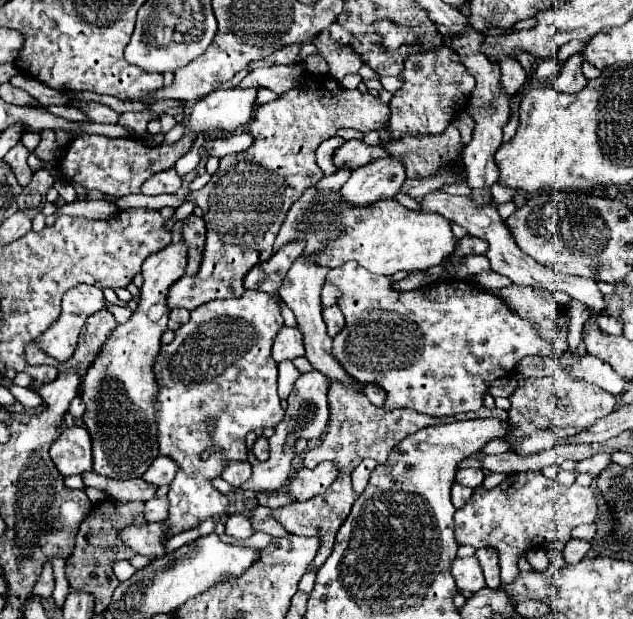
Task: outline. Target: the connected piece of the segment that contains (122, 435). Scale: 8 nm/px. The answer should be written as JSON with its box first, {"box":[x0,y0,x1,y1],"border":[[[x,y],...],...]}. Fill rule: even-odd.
{"box":[84,239,188,481],"border":[[[182,239],[178,243],[170,243],[143,262],[141,274],[144,282],[140,289],[138,309],[128,323],[118,325],[112,331],[112,337],[108,337],[108,343],[102,347],[94,365],[84,377],[84,423],[92,437],[94,471],[98,475],[118,481],[138,479],[158,457],[158,383],[152,367],[170,315],[166,295],[170,285],[186,273],[186,261],[188,243]]]}

